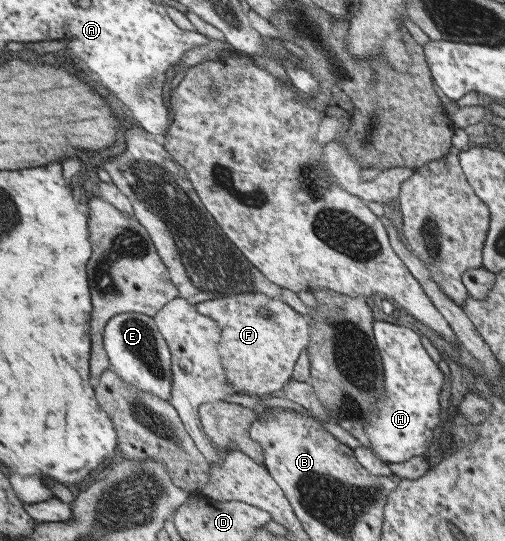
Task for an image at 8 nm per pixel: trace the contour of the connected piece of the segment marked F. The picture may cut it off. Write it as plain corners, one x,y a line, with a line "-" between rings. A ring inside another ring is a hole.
259,292
216,296
212,300
196,304
196,306
202,314
217,320
223,328
223,340
220,341
219,350
228,380
236,387
238,393
253,397
266,394
266,392
276,392
282,388
282,384
292,374
292,366
294,366
296,358
300,356
300,350
308,344
308,328
299,313
288,307
282,300

